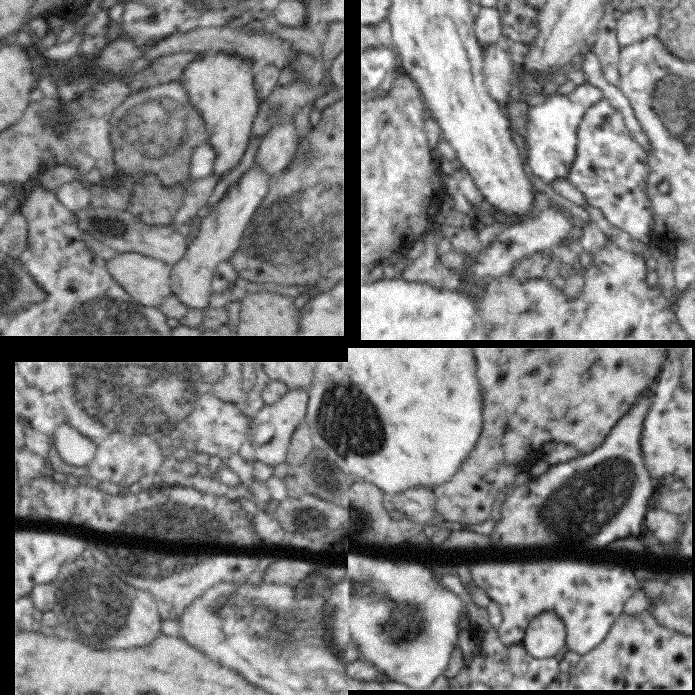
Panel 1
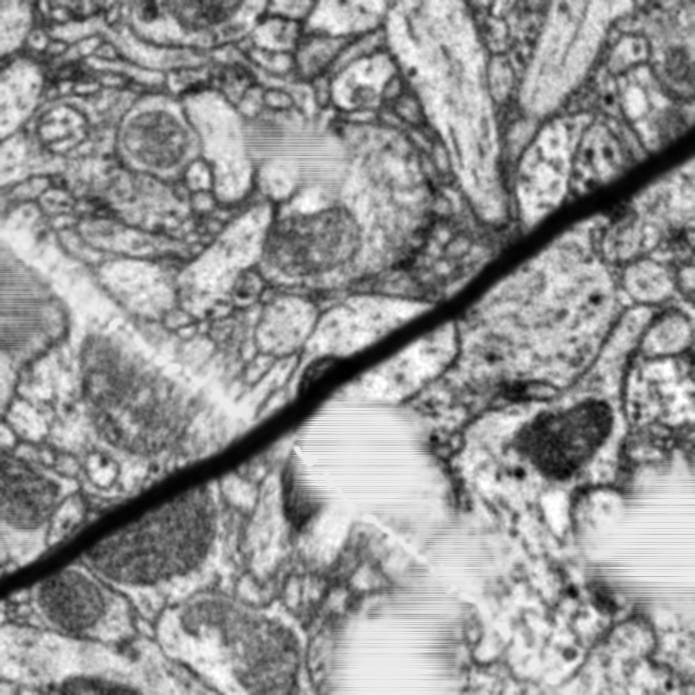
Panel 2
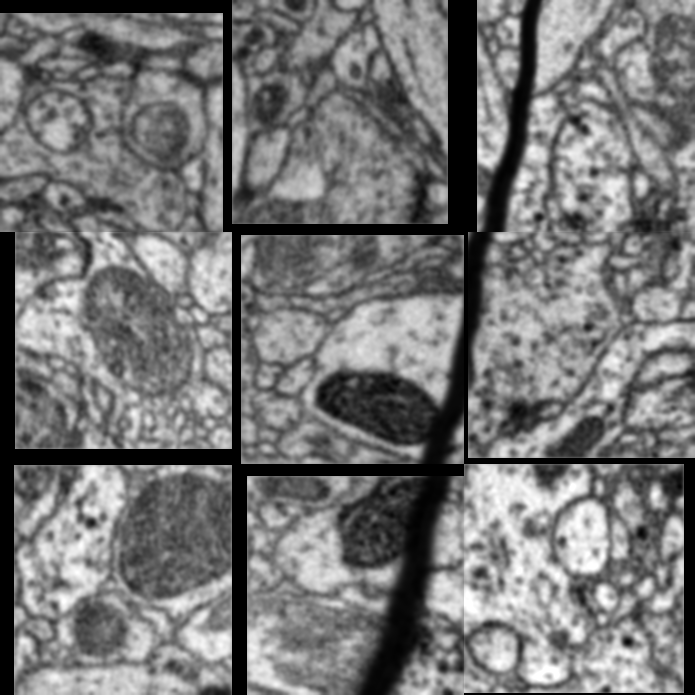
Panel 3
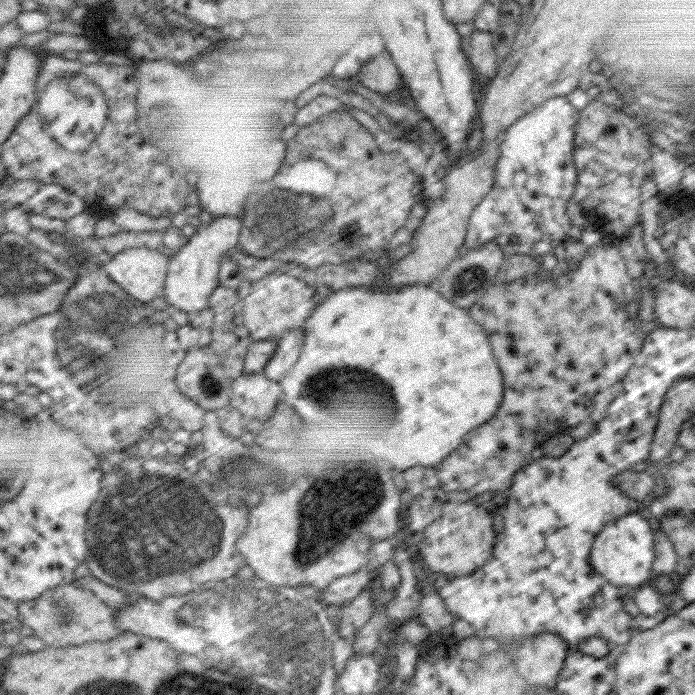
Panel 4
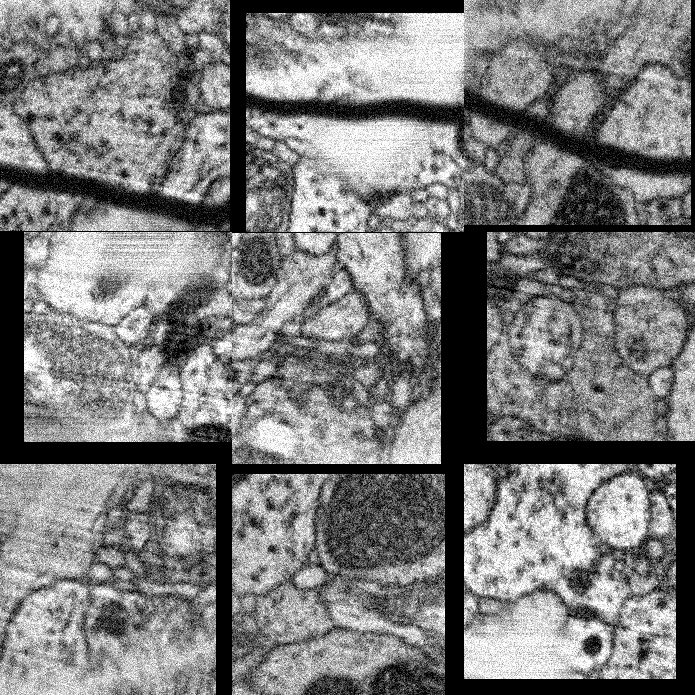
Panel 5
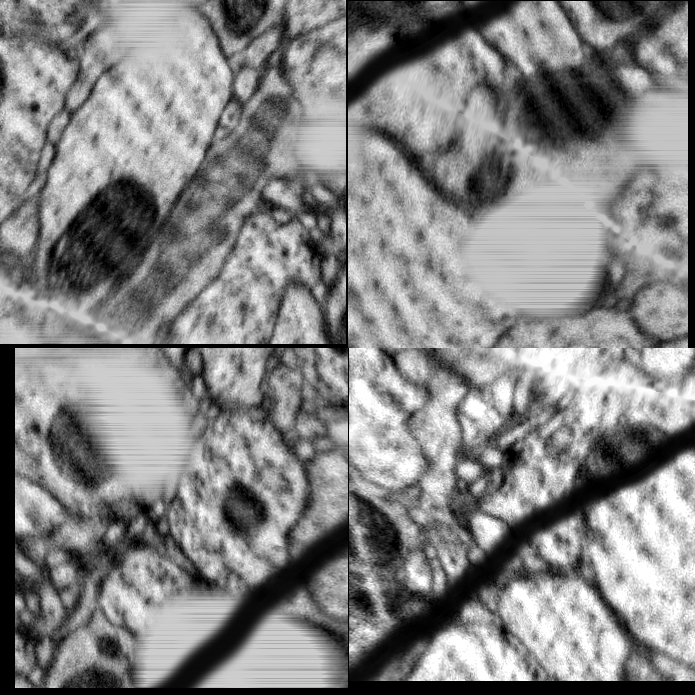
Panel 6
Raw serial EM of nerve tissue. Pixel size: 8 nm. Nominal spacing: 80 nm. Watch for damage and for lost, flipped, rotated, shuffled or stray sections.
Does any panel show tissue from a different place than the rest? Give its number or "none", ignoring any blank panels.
6

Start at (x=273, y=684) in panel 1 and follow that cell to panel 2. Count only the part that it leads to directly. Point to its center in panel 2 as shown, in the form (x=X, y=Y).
(x=258, y=664)

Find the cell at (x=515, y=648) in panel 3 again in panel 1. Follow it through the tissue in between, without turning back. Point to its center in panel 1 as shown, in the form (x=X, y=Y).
(x=546, y=636)

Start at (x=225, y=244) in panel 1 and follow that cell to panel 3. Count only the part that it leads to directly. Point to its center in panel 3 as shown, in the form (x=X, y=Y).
(x=211, y=277)

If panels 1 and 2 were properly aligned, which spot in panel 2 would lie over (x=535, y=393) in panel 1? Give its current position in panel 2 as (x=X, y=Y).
(x=504, y=336)

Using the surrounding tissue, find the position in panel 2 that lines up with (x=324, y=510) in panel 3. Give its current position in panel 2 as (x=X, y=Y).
(x=271, y=458)

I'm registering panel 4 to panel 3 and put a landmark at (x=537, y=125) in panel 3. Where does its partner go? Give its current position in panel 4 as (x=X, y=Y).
(x=553, y=127)

